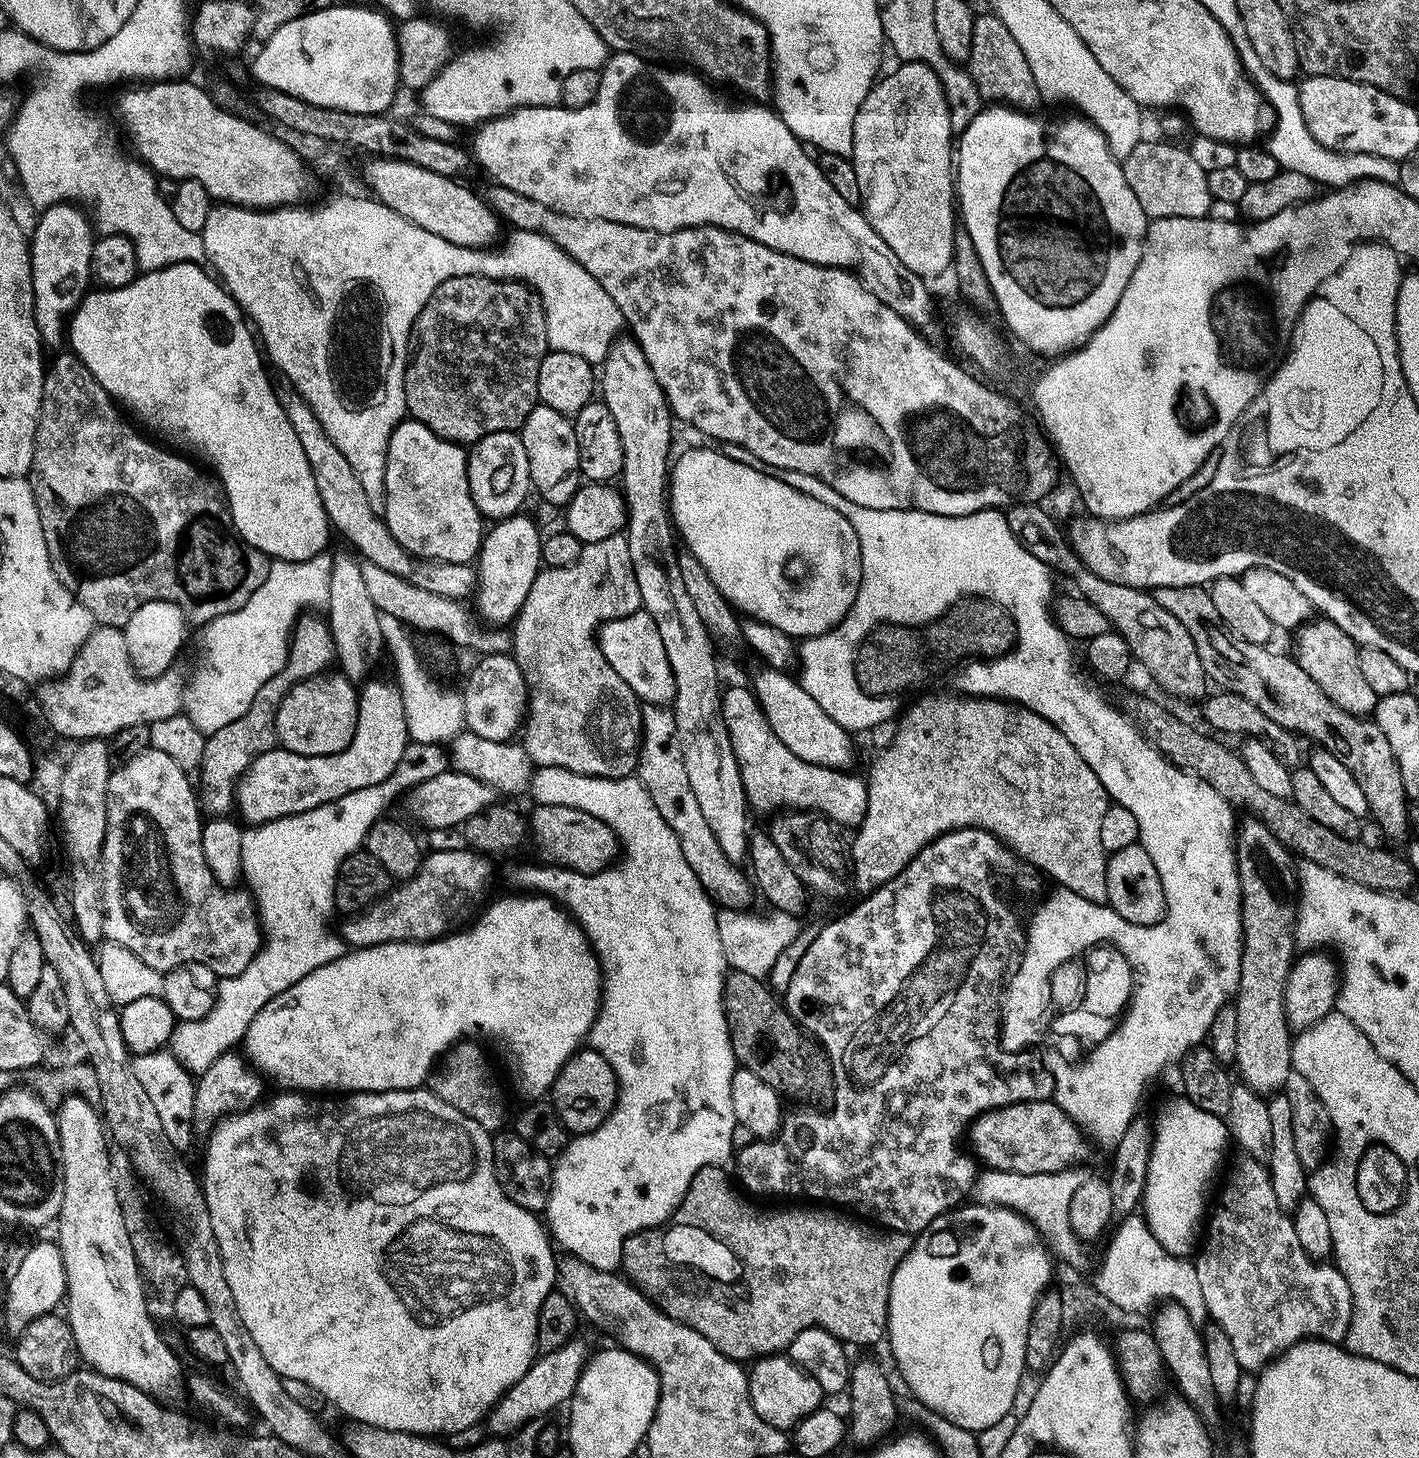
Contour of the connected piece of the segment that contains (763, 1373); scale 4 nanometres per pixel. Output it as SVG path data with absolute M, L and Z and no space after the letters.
M787 1355L765 1356L755 1361L748 1372L750 1398L754 1402L754 1410L758 1410L758 1418L780 1432L791 1433L810 1414L825 1407L826 1397L822 1386L810 1378L810 1374L802 1371Z

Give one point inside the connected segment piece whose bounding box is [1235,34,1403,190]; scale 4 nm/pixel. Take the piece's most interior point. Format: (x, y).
(1292, 143)

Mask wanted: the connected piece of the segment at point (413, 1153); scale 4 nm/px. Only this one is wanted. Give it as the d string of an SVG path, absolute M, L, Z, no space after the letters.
M417 1090L417 1091L415 1091L415 1092L361 1092L361 1093L359 1093L359 1094L348 1094L348 1095L345 1095L345 1096L344 1096L344 1097L343 1097L343 1098L328 1098L328 1099L325 1099L325 1100L328 1100L328 1101L326 1101L326 1102L325 1102L325 1104L324 1104L324 1105L322 1105L322 1106L321 1106L321 1108L319 1108L319 1106L318 1106L318 1105L316 1105L316 1104L311 1104L311 1102L312 1102L312 1100L313 1100L313 1097L312 1097L312 1096L311 1096L311 1095L308 1095L308 1094L276 1094L276 1095L280 1095L280 1096L276 1096L276 1097L274 1097L274 1098L273 1098L273 1100L272 1100L272 1101L270 1101L270 1102L269 1102L269 1104L264 1104L264 1103L261 1103L261 1104L260 1104L260 1105L259 1105L259 1106L253 1106L253 1107L251 1107L251 1108L249 1108L249 1109L247 1109L247 1110L245 1110L245 1111L243 1111L243 1112L241 1112L241 1113L239 1113L239 1114L237 1114L237 1115L235 1115L235 1116L230 1116L230 1117L228 1117L228 1119L227 1119L227 1120L222 1120L222 1121L220 1121L220 1123L219 1123L219 1124L218 1124L218 1125L217 1125L217 1127L216 1127L216 1130L215 1130L215 1132L213 1132L213 1133L211 1133L211 1136L210 1136L210 1139L209 1139L209 1140L212 1140L212 1141L210 1141L210 1142L209 1142L209 1144L208 1144L208 1153L206 1153L206 1154L205 1154L205 1156L204 1156L204 1172L203 1172L203 1171L202 1171L202 1187L203 1187L203 1189L204 1189L204 1197L205 1197L205 1198L206 1198L206 1202L207 1202L207 1203L208 1203L208 1209L209 1209L209 1210L210 1210L210 1222L214 1222L214 1238L218 1238L218 1250L219 1250L219 1251L220 1251L220 1253L221 1253L221 1254L222 1254L222 1266L226 1266L226 1278L227 1278L227 1280L229 1280L229 1282L230 1282L230 1291L231 1291L231 1292L233 1292L233 1294L234 1294L234 1302L238 1302L238 1314L242 1314L242 1322L243 1322L243 1323L244 1323L244 1325L245 1325L245 1326L246 1326L246 1330L250 1330L250 1334L251 1334L251 1335L252 1335L252 1337L254 1337L254 1342L255 1342L255 1344L256 1344L256 1345L258 1345L258 1350L262 1350L262 1358L266 1358L266 1362L270 1362L270 1366L271 1366L271 1367L272 1367L272 1368L273 1368L273 1369L274 1369L274 1370L275 1370L275 1371L276 1371L276 1373L277 1373L277 1374L279 1374L279 1376L281 1376L281 1378L283 1378L283 1379L284 1379L284 1380L297 1380L297 1381L298 1381L298 1382L306 1382L306 1386L307 1386L307 1387L308 1387L308 1388L309 1388L309 1389L310 1389L310 1390L311 1390L311 1391L312 1391L312 1392L313 1392L313 1393L315 1393L315 1395L316 1395L316 1396L317 1396L317 1397L320 1397L320 1398L321 1398L321 1396L325 1396L325 1398L326 1398L326 1399L328 1399L328 1400L329 1400L329 1402L330 1402L330 1403L332 1403L332 1404L333 1404L333 1406L334 1406L334 1407L336 1407L336 1408L337 1408L337 1410L338 1410L338 1411L340 1411L340 1412L341 1412L341 1414L342 1414L342 1415L344 1415L344 1416L349 1416L349 1418L350 1418L350 1419L349 1419L349 1421L352 1421L352 1422L355 1422L355 1423L357 1423L357 1424L367 1424L367 1425L368 1425L368 1427L370 1427L370 1428L384 1428L384 1429L385 1429L385 1430L386 1430L386 1431L388 1431L388 1432L409 1432L409 1433L410 1433L410 1435L412 1435L412 1436L423 1436L423 1437L425 1437L425 1438L444 1438L444 1437L440 1437L440 1436L445 1436L445 1438L451 1438L451 1437L453 1437L453 1436L455 1436L455 1435L456 1435L456 1433L458 1433L458 1432L465 1432L465 1431L466 1431L466 1430L470 1430L470 1429L471 1429L471 1428L474 1428L474 1427L477 1427L477 1425L479 1425L479 1424L480 1424L480 1423L481 1423L481 1421L483 1421L483 1420L484 1420L484 1419L485 1419L485 1416L486 1416L486 1413L487 1413L487 1412L488 1412L488 1411L489 1411L489 1410L491 1410L491 1409L493 1409L493 1408L495 1408L495 1406L496 1406L496 1404L497 1404L497 1403L498 1403L498 1401L500 1401L500 1399L501 1399L501 1398L502 1398L502 1397L503 1397L503 1396L504 1396L504 1395L506 1395L506 1394L507 1394L507 1392L508 1392L508 1391L509 1391L509 1390L511 1390L511 1389L512 1389L512 1388L513 1388L513 1387L514 1387L514 1386L515 1386L515 1385L516 1385L516 1384L517 1384L517 1383L518 1383L518 1382L522 1382L522 1378L526 1378L526 1374L527 1374L527 1373L528 1373L528 1372L529 1372L529 1370L531 1370L531 1368L532 1368L532 1365L533 1365L533 1364L535 1364L535 1363L536 1363L536 1361L537 1361L537 1359L538 1359L538 1349L539 1349L539 1347L540 1347L540 1343L539 1343L539 1342L538 1342L538 1334L539 1334L539 1333L540 1333L540 1311L541 1311L541 1310L542 1310L542 1306L543 1306L543 1305L544 1305L544 1303L545 1303L545 1302L546 1302L546 1298L547 1298L547 1297L548 1297L548 1296L551 1296L551 1295L553 1295L553 1292L554 1292L554 1289L555 1289L555 1288L552 1288L552 1287L554 1287L554 1286L555 1286L555 1287L557 1287L557 1284L558 1284L558 1255L557 1255L557 1256L556 1256L556 1252L557 1252L557 1249L556 1249L556 1248L555 1248L555 1247L554 1247L554 1244L553 1244L553 1241L552 1241L552 1240L551 1240L551 1239L550 1239L550 1236L549 1236L549 1233L548 1233L548 1232L547 1232L547 1231L546 1231L546 1228L545 1228L545 1225L544 1225L544 1228L543 1228L543 1226L542 1226L542 1225L540 1225L540 1220L541 1220L541 1217L540 1217L540 1216L539 1216L539 1215L537 1215L537 1213L535 1213L535 1212L527 1212L527 1211L526 1211L526 1210L522 1210L522 1206L518 1206L518 1205L517 1205L517 1204L515 1204L515 1203L514 1203L514 1202L510 1202L510 1198L506 1198L506 1194L505 1194L505 1193L504 1193L504 1191L503 1191L503 1190L502 1190L502 1186L501 1186L501 1185L500 1185L500 1183L499 1183L499 1182L498 1182L498 1178L497 1178L497 1177L496 1177L496 1171L495 1171L495 1170L494 1170L494 1146L493 1146L493 1145L492 1145L492 1142L493 1142L493 1139L494 1139L494 1136L493 1136L493 1133L491 1133L491 1132L488 1132L488 1131L486 1131L486 1129L484 1129L484 1128L483 1128L483 1127L482 1127L482 1126L478 1126L478 1122L474 1122L474 1121L473 1121L473 1120L471 1120L471 1119L470 1119L470 1118L466 1118L466 1114L462 1114L462 1113L461 1113L461 1112L459 1112L459 1111L458 1111L458 1110L454 1110L454 1106L450 1106L450 1105L449 1105L449 1104L447 1104L447 1103L446 1103L446 1102L442 1102L442 1098L438 1098L438 1097L437 1097L437 1096L436 1096L436 1093L435 1093L435 1092L433 1092L433 1091L431 1091L431 1090Z

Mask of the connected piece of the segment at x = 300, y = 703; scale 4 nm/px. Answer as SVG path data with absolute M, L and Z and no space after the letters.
M322 674L292 688L276 719L276 738L281 749L303 757L328 757L350 747L360 717L359 691L343 674Z

